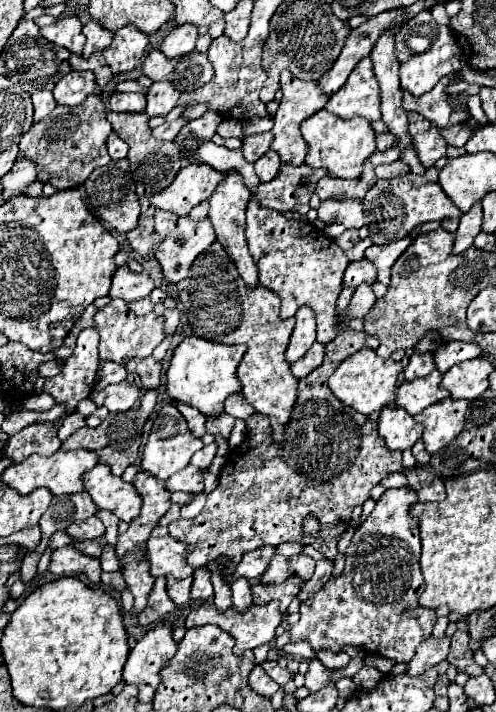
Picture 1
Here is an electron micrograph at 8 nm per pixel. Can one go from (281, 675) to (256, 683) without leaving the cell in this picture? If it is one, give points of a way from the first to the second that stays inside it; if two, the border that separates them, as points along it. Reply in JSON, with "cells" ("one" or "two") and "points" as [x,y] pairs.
{"cells":"two","points":[[261,665],[264,668],[264,671],[279,685],[279,687]]}

